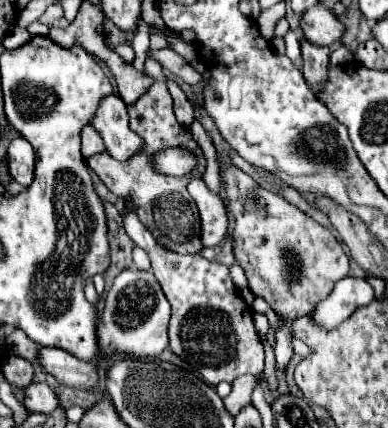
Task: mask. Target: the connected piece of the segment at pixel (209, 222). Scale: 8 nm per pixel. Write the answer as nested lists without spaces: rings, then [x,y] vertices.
[[[191,179],[187,191],[195,199],[201,215],[201,239],[205,247],[219,245],[221,239],[227,235],[229,217],[223,199],[213,193],[203,179]]]

